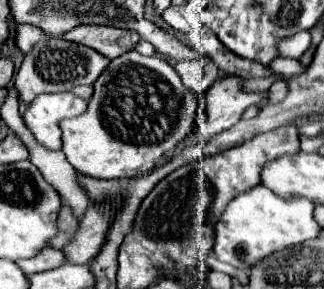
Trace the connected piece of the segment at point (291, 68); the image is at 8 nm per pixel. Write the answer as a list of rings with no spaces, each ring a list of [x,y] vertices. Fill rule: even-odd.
[[[282,57],[272,61],[272,65],[268,65],[268,69],[272,69],[274,73],[280,73],[280,75],[298,75],[304,71],[296,59],[282,59]]]

